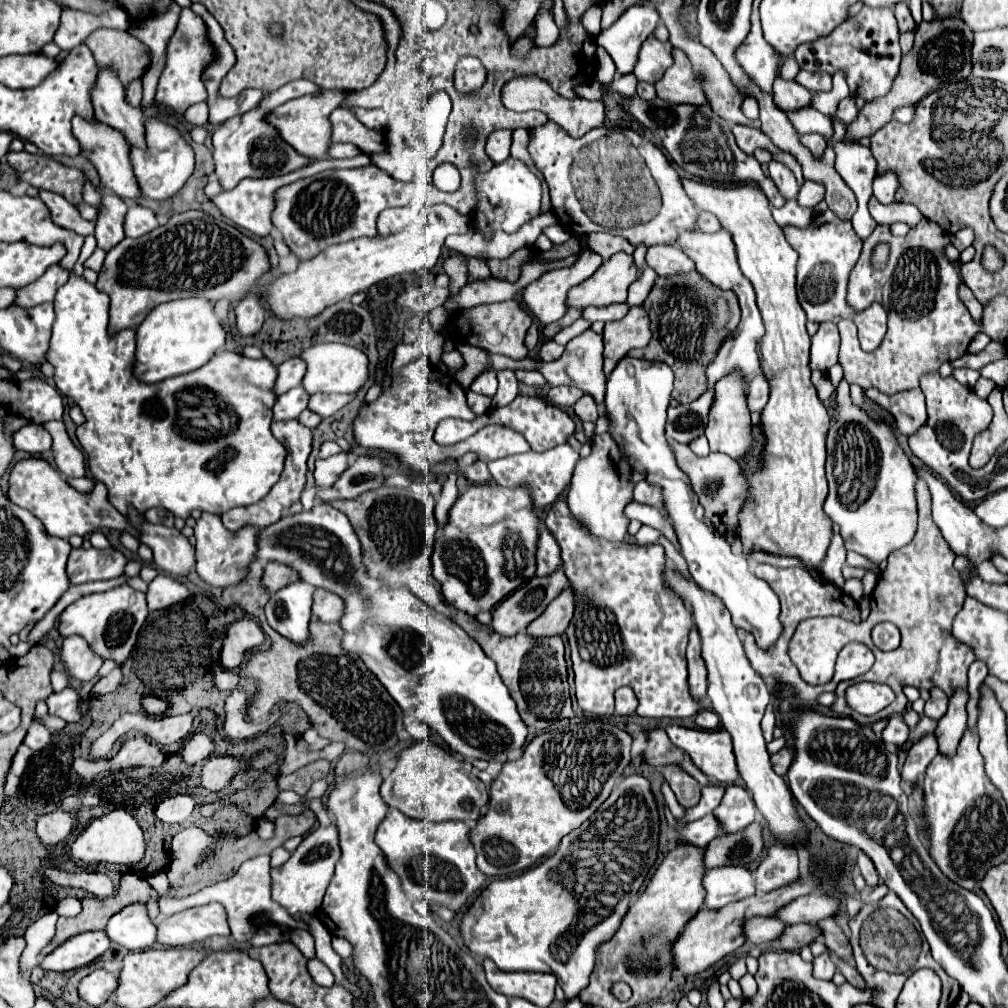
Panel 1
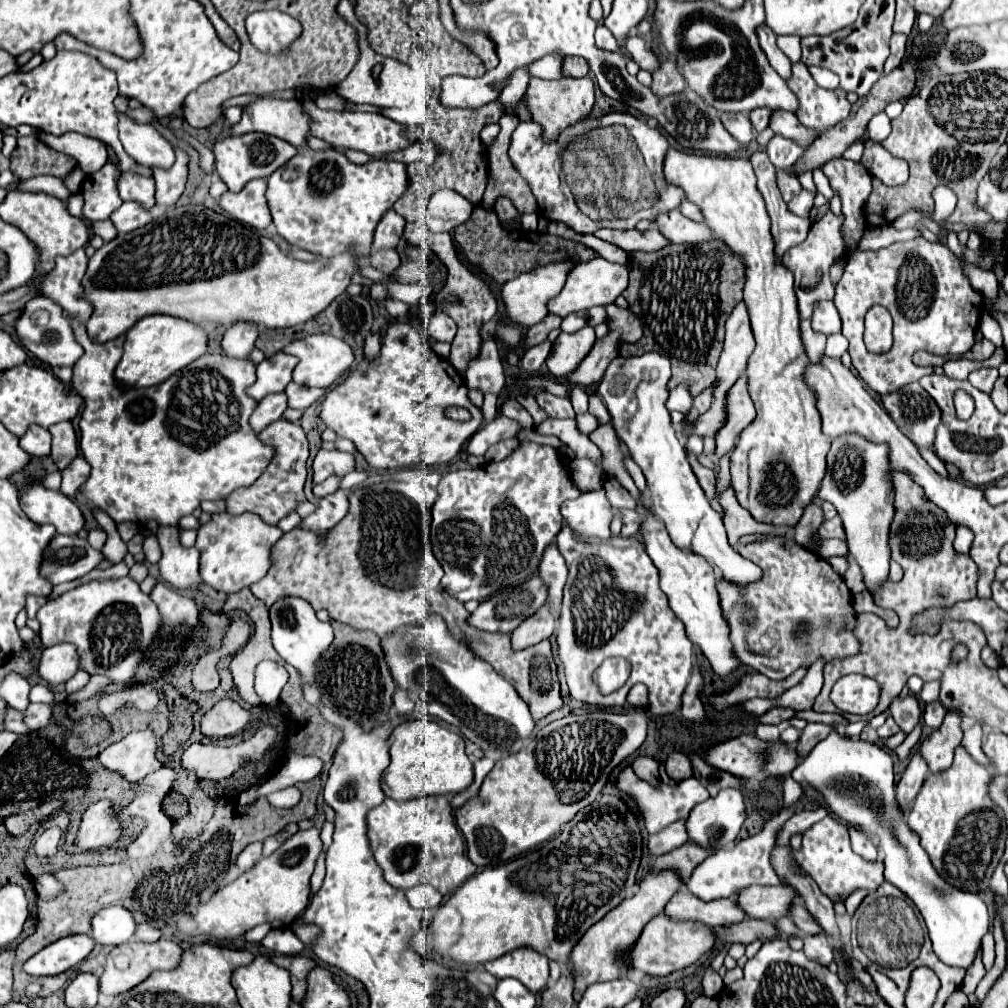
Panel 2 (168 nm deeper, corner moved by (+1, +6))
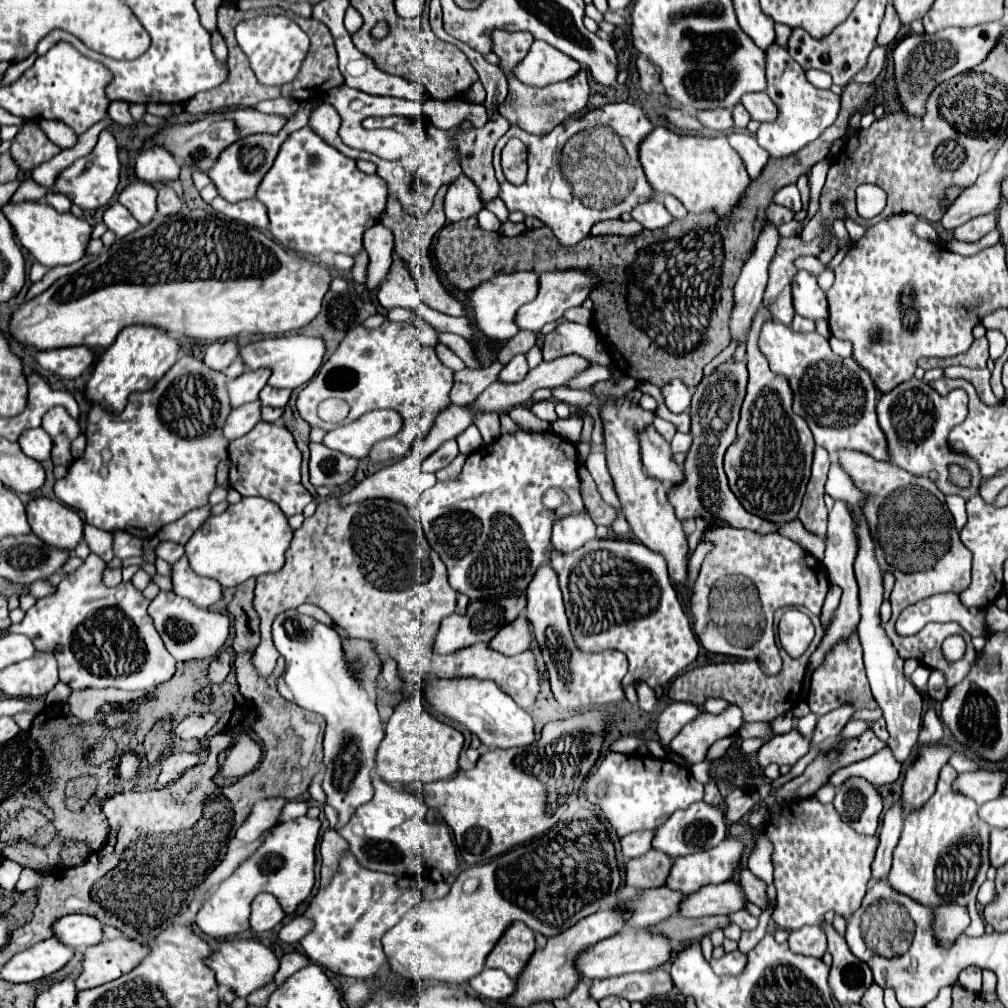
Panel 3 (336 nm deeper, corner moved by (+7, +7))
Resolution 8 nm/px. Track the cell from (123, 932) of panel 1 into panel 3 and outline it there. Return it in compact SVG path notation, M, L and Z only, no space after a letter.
M67 915L53 925L55 937L71 947L89 947L103 941L103 923L91 915Z

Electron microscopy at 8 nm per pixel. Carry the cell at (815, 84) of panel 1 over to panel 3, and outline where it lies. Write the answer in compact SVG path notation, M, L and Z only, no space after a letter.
M809 69L805 71L807 79L811 81L811 85L815 85L817 89L831 89L831 75L829 73L823 73L823 71L817 71L817 69Z

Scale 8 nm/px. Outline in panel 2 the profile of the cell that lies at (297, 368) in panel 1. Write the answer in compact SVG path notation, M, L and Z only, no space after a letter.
M277 352L271 358L265 358L257 366L257 380L249 386L247 390L249 396L259 402L267 394L281 392L291 382L291 372L295 364L297 364L297 358L283 352Z

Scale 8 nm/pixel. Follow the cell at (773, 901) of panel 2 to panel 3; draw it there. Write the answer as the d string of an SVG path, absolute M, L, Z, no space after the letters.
M725 881L707 885L699 893L687 895L679 915L683 917L705 917L705 915L733 915L747 909L747 897L739 881Z

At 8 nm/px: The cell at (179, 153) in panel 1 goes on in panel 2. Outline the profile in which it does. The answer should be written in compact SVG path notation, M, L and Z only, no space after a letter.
M175 148L175 152L179 154L179 158L169 170L153 168L153 176L157 184L155 198L157 198L157 204L163 204L163 206L175 206L175 202L183 194L185 180L187 180L187 154L179 148Z

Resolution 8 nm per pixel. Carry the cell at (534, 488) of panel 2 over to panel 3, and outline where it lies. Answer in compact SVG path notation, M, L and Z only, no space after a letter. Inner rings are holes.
M517 431L513 435L501 435L491 445L479 449L479 453L469 455L463 465L461 475L455 481L441 483L437 481L431 489L427 489L419 499L419 523L425 529L425 537L431 549L441 557L447 567L449 585L467 595L469 599L485 599L495 595L511 595L525 593L531 577L539 569L539 565L549 563L549 555L553 551L551 545L551 527L553 521L583 509L581 499L581 481L577 475L579 457L573 443L555 435L553 431L531 433ZM551 487L559 487L565 491L569 501L557 509L547 509L543 505L543 493Z

